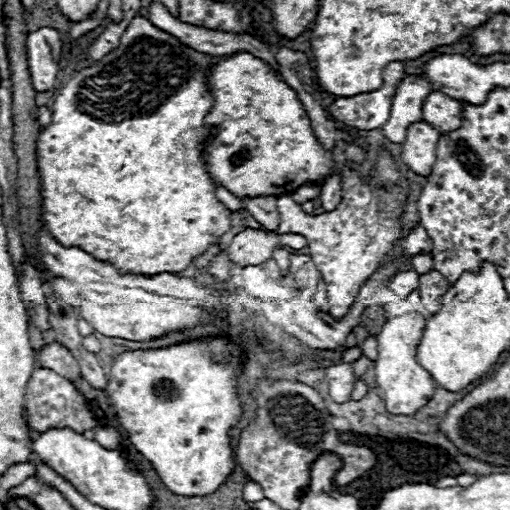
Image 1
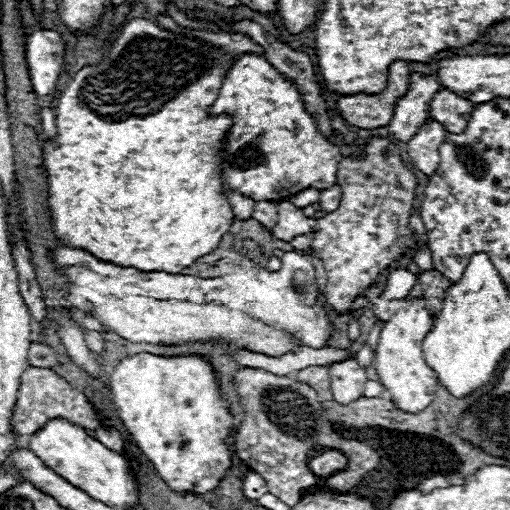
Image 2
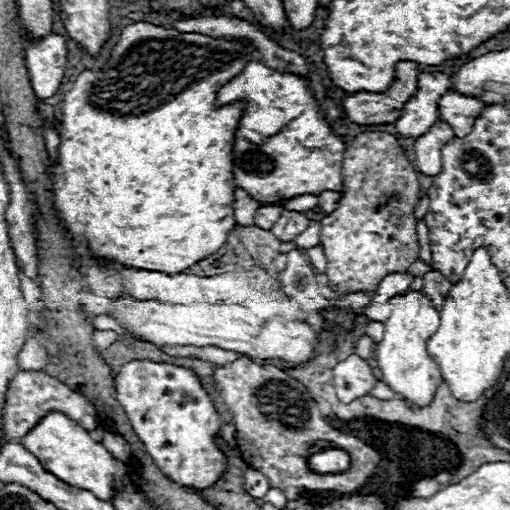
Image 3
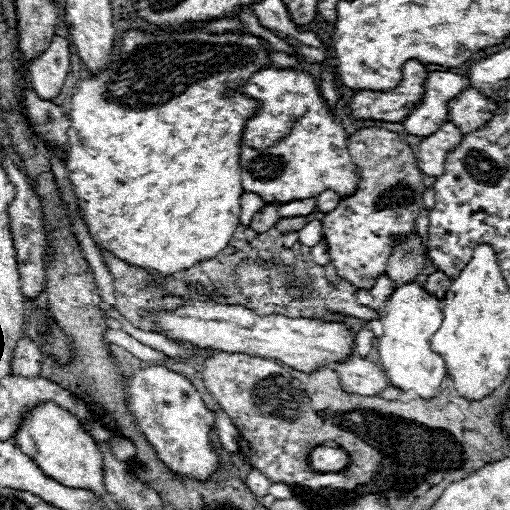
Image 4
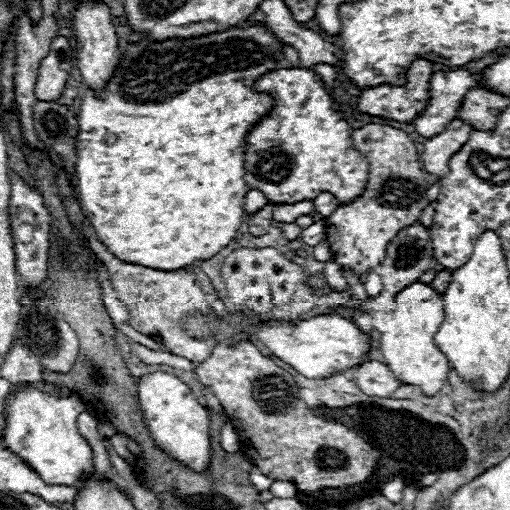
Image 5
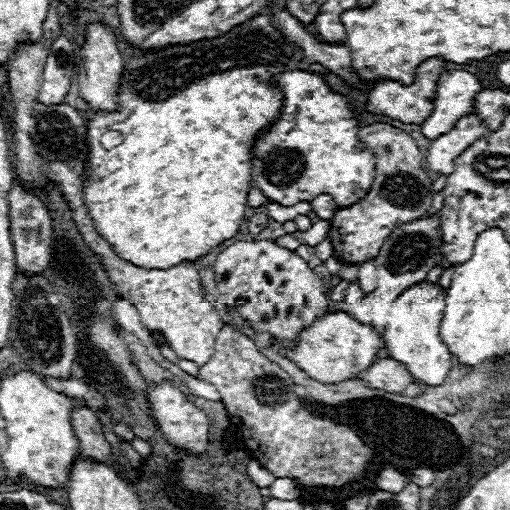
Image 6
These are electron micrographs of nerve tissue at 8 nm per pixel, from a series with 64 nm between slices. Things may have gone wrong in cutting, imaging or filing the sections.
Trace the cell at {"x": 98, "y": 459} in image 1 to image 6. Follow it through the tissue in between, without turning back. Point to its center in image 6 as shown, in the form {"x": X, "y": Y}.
{"x": 34, "y": 432}

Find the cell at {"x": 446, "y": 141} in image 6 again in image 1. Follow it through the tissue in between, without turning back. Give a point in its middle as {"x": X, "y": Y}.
{"x": 419, "y": 154}

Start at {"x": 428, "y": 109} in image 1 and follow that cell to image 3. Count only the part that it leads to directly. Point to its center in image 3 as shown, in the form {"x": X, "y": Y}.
{"x": 459, "y": 110}

